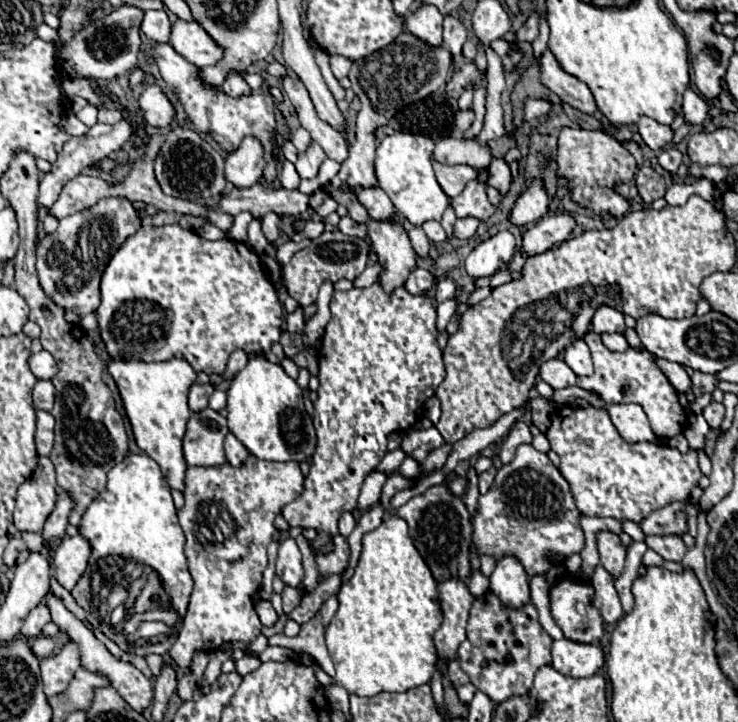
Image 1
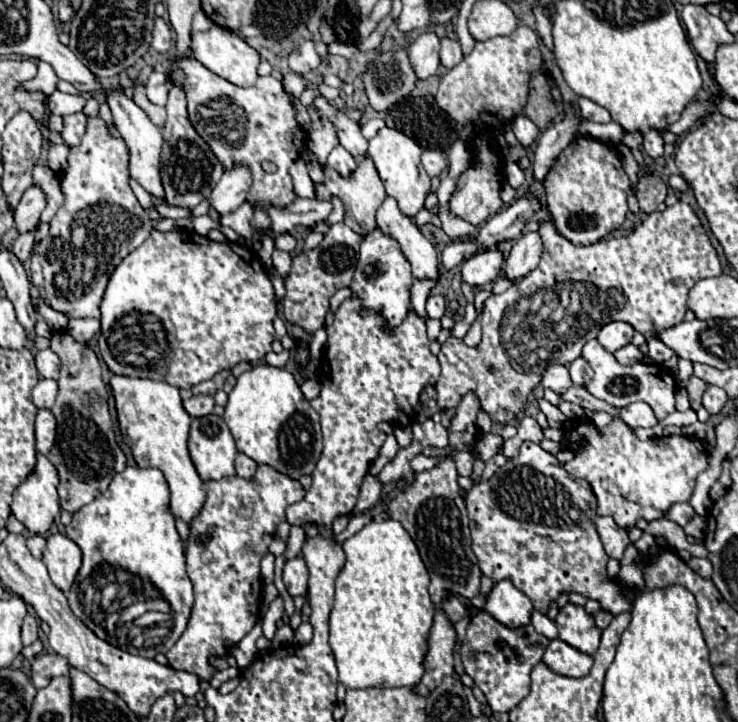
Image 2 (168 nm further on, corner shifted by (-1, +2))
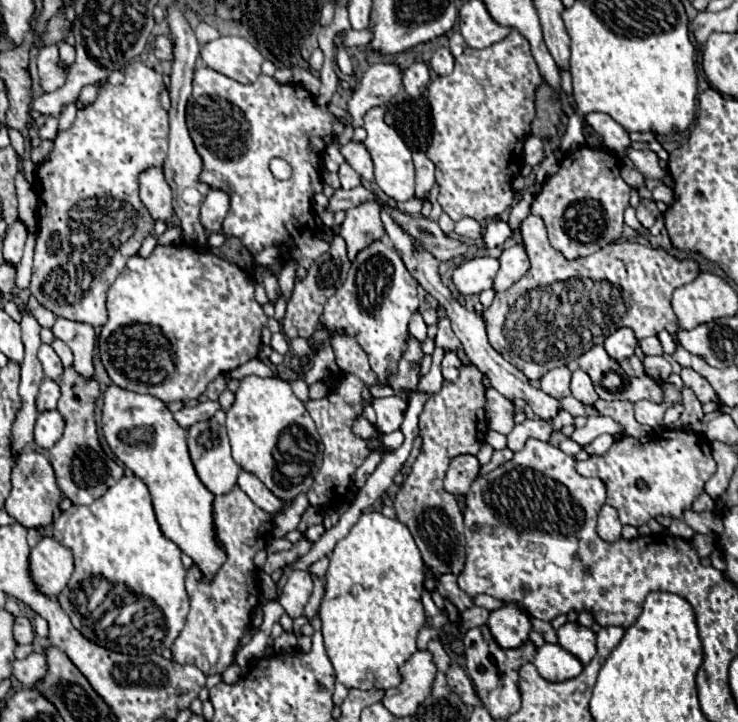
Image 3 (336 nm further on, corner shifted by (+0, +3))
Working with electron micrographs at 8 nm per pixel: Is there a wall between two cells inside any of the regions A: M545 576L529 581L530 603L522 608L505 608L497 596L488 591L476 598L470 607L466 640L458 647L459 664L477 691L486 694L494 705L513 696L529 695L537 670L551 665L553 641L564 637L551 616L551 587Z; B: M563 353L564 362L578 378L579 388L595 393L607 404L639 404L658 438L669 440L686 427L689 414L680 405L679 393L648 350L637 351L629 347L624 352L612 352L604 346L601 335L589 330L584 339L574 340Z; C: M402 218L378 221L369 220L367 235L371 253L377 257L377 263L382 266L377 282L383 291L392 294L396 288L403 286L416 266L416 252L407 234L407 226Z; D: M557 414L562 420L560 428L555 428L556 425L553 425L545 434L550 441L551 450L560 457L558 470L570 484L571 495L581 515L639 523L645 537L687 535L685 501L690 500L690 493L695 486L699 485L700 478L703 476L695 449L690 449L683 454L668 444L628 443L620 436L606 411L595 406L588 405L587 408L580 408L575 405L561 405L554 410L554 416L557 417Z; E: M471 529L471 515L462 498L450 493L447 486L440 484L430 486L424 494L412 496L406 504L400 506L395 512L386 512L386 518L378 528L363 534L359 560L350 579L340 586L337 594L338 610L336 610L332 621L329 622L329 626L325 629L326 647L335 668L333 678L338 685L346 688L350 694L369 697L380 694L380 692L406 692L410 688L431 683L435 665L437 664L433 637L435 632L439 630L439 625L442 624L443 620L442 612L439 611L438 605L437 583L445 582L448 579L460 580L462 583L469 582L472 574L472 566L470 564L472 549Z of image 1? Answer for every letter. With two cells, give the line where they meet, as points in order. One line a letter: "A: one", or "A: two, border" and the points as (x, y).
A: two, border (530, 602), (537, 613), (537, 621), (553, 640)
B: two, border (584, 339), (583, 341), (590, 354), (592, 373), (578, 378)
C: one
D: two, border (684, 502), (676, 500), (666, 503), (658, 509), (654, 509), (639, 523)
E: two, border (393, 512), (406, 523), (411, 542), (429, 569), (430, 574), (437, 582)

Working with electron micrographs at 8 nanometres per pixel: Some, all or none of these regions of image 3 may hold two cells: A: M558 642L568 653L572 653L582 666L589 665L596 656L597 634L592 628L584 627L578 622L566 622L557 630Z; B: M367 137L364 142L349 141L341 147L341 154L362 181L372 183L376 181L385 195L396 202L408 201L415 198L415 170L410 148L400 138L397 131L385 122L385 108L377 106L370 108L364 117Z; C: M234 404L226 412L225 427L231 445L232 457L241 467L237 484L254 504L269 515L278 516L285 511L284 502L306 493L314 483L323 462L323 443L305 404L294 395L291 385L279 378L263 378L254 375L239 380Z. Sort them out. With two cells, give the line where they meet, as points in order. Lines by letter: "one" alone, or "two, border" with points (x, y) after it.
A: one
B: two, border (363, 143), (372, 161), (375, 180)
C: two, border (241, 470), (246, 470), (253, 474), (283, 502)

